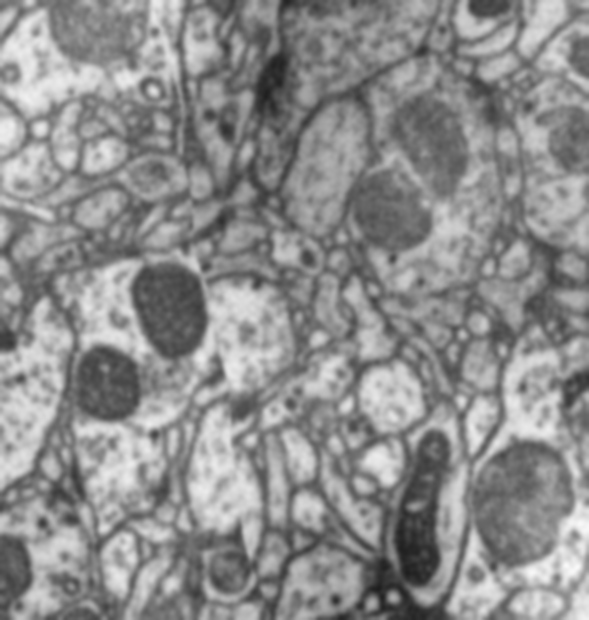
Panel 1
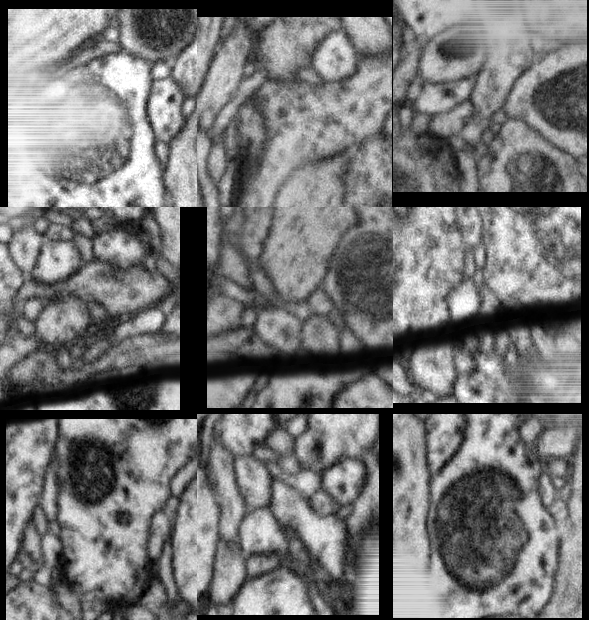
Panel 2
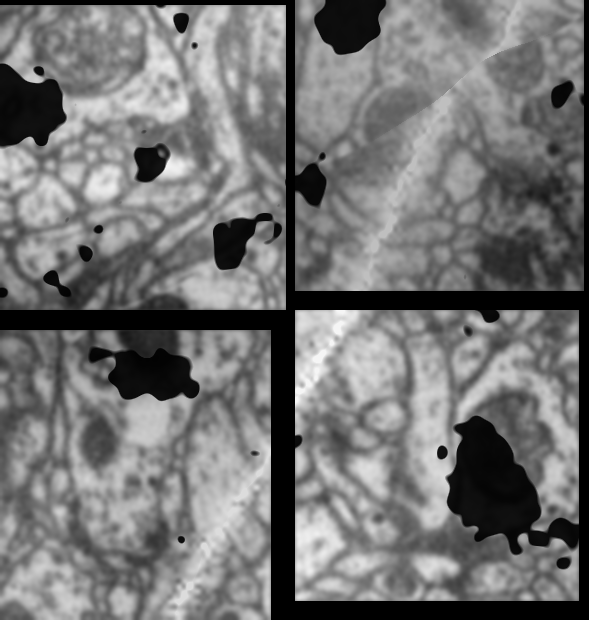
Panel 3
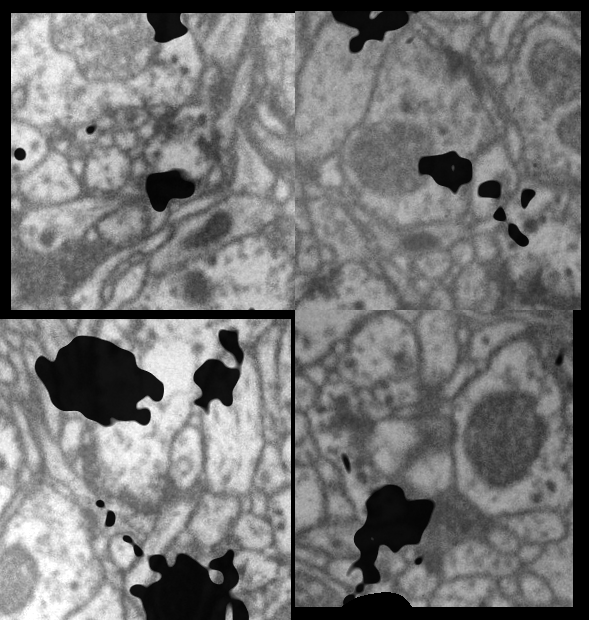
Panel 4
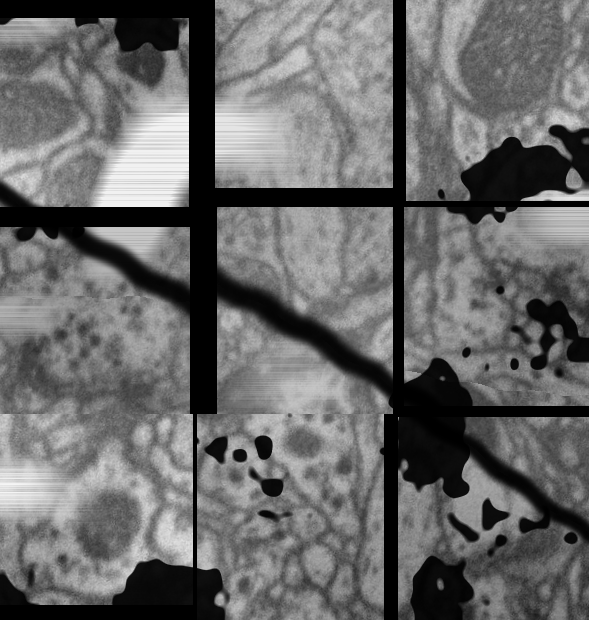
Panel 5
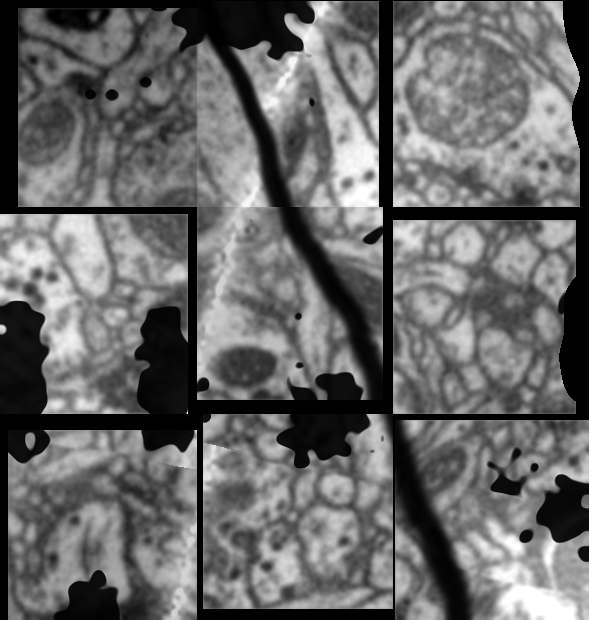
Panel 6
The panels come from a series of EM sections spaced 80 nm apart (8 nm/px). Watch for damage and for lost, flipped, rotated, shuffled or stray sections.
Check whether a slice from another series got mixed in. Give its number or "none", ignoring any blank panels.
none

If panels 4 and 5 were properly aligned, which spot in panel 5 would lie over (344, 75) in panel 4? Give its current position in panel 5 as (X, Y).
(307, 220)

